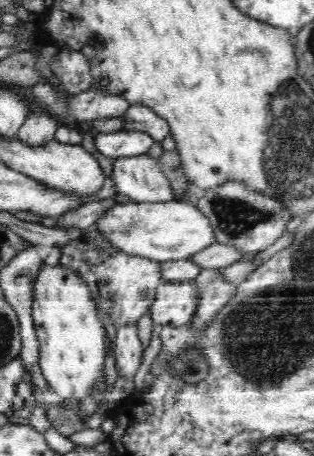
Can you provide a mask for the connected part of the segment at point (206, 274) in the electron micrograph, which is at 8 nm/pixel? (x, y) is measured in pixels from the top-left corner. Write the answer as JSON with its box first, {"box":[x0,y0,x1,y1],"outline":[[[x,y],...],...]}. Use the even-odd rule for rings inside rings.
{"box":[192,267,237,322],"outline":[[[224,267],[202,268],[194,279],[202,288],[202,300],[192,322],[207,322],[223,304],[235,296],[237,285],[225,277]]]}

